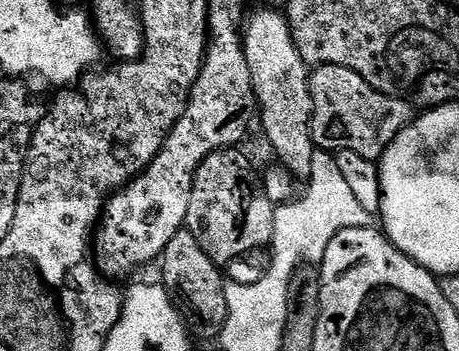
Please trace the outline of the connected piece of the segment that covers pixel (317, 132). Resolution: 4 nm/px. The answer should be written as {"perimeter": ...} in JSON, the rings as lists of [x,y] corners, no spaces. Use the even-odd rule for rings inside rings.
{"perimeter":[[[317,66],[310,74],[311,135],[321,151],[353,150],[362,158],[379,160],[384,150],[412,121],[414,107],[400,98],[380,94],[362,76],[341,66]]]}

